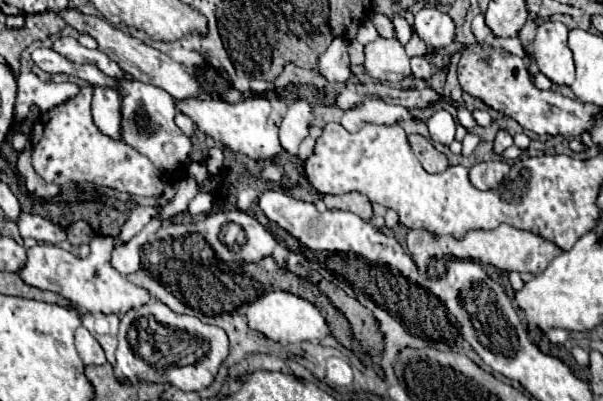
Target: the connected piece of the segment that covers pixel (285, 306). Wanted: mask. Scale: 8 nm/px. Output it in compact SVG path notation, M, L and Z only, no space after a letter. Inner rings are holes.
M271 291L261 297L257 297L253 303L245 307L245 317L247 325L259 333L263 333L271 341L279 343L301 343L301 341L311 341L315 337L325 337L329 333L327 323L319 309L311 305L309 301L291 295L287 291Z

